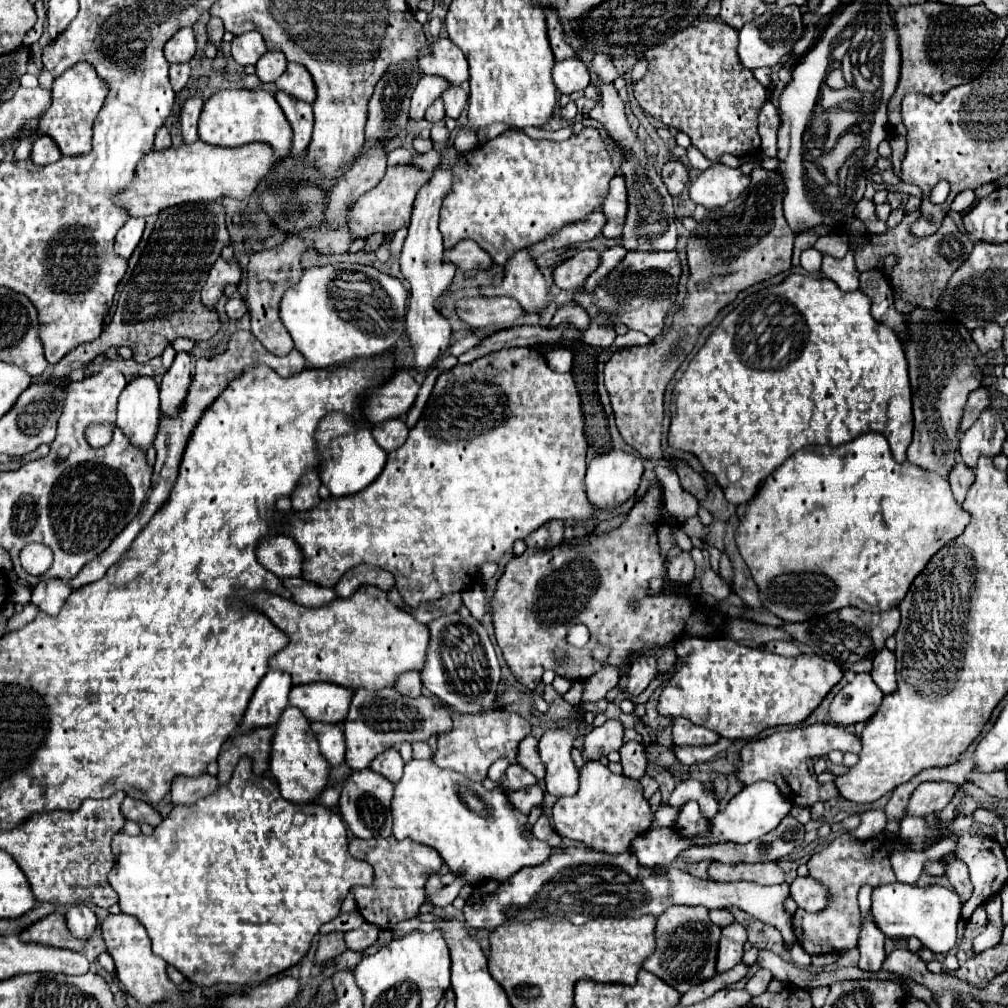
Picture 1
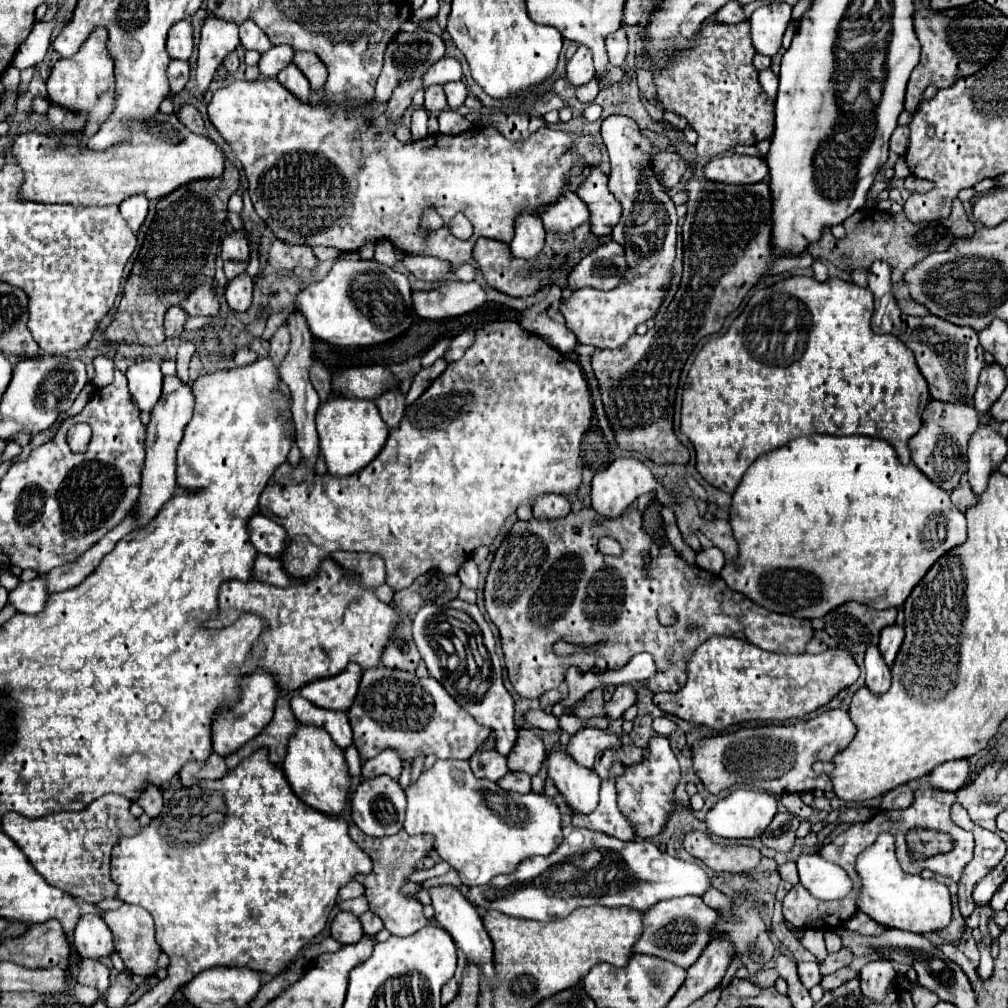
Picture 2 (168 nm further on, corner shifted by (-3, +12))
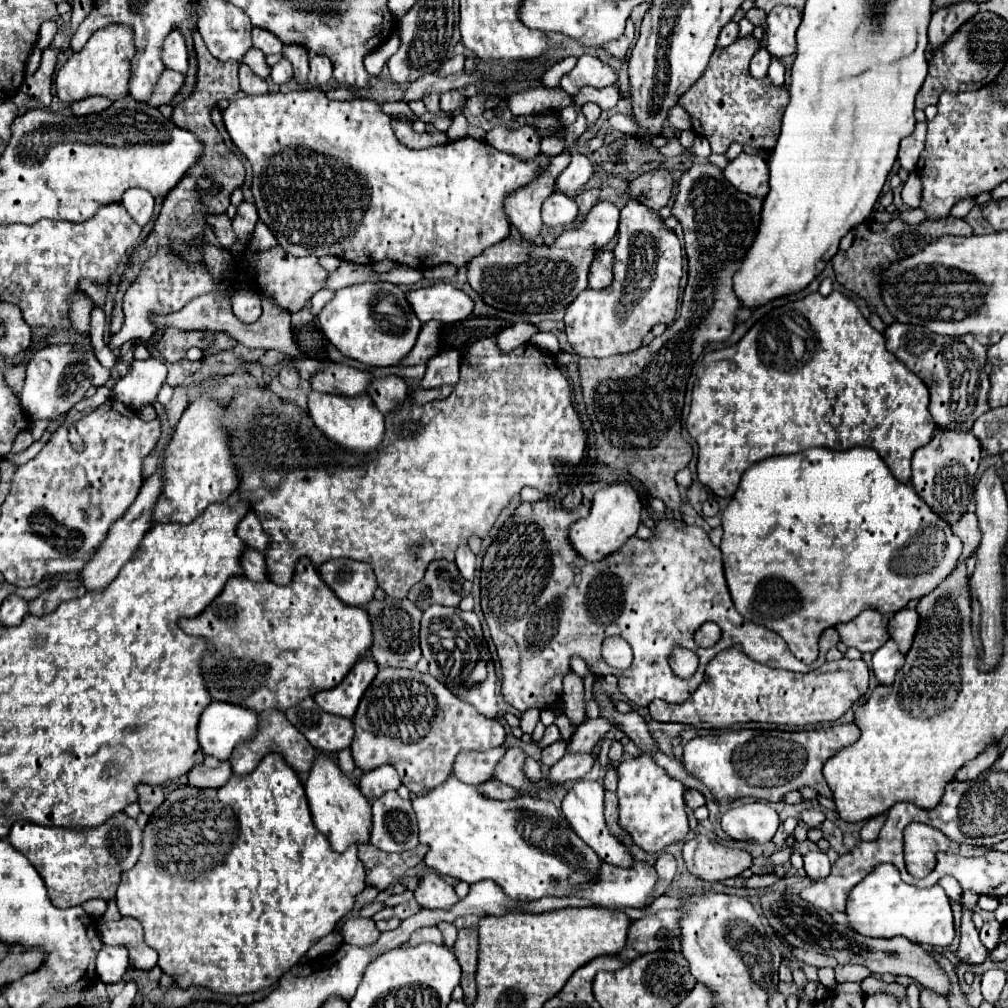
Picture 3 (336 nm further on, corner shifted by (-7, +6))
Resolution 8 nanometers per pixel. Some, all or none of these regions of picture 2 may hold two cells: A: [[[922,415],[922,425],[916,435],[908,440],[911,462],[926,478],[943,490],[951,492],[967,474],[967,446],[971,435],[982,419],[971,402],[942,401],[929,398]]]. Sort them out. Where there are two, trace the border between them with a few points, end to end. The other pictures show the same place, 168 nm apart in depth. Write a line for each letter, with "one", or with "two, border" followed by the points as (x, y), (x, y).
A: one

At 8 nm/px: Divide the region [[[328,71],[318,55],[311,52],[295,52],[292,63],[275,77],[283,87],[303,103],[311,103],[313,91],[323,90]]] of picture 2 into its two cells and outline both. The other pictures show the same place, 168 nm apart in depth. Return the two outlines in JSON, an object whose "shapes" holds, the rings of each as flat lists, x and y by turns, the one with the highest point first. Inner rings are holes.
{"shapes":[[[305,51,295,52,292,64,302,71,313,91,323,90,323,85,325,85,328,77,328,71,324,63,319,61,318,55]],[[290,63,288,67,282,69,275,79,297,99,303,103,311,103,310,95,312,95,313,89,302,71,294,64]]]}

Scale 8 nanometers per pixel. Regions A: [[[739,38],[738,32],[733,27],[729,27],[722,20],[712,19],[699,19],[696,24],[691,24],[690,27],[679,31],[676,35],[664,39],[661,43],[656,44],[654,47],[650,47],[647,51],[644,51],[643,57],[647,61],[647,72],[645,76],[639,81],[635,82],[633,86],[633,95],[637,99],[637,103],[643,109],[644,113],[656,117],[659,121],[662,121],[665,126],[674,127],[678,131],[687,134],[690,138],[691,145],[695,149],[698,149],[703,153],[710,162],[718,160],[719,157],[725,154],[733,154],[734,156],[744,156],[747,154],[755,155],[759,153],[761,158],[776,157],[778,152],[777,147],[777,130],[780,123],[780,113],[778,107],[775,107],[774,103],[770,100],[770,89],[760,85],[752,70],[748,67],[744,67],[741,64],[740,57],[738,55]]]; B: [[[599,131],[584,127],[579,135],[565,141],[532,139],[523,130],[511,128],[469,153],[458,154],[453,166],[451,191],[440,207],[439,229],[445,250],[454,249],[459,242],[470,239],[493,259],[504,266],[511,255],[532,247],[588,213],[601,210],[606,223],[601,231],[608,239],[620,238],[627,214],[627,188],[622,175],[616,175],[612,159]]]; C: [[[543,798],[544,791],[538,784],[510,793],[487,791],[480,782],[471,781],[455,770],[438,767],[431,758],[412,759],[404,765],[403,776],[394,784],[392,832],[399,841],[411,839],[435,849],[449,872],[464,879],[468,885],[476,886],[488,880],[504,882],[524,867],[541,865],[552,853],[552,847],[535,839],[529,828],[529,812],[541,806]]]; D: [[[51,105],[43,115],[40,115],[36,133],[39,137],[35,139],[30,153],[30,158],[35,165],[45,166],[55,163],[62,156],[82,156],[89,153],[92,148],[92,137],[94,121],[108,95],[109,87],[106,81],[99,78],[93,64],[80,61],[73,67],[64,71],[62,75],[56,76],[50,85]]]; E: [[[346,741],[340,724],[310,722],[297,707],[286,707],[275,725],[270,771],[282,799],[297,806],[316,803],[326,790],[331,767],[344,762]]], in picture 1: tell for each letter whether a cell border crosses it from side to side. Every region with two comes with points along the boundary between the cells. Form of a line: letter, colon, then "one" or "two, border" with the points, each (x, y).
A: two, border (769, 99), (758, 110), (759, 152)
B: two, border (616, 176), (608, 183), (599, 206), (600, 209)
C: two, border (508, 793), (507, 797), (510, 803), (528, 814)
D: two, border (38, 134), (46, 134), (55, 143), (62, 155)
E: two, border (310, 722), (309, 725), (318, 741), (320, 753), (331, 766)

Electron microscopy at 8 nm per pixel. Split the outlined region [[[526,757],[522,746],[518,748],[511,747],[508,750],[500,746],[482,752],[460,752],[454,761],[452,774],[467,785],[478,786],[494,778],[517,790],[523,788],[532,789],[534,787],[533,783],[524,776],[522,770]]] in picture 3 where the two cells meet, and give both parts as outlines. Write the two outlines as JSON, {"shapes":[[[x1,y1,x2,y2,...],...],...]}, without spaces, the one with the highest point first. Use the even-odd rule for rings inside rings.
{"shapes":[[[500,746,482,752,460,752,454,761,452,774,467,785,485,784,493,779,495,768,506,750]],[[522,746,509,748,506,750,505,756,497,764,493,778,517,790,523,788,532,789,534,787,533,783,524,776,522,770,526,757]]]}

